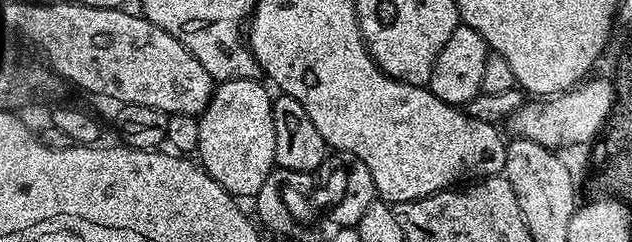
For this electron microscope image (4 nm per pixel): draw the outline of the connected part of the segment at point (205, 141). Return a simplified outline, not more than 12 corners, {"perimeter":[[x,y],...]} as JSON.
{"perimeter":[[220,81],[197,153],[236,199],[276,168],[272,90]]}

